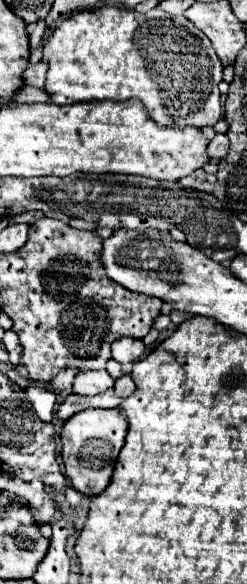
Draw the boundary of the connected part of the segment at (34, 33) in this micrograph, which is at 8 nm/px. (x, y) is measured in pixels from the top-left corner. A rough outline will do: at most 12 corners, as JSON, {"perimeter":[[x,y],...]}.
{"perimeter":[[45,21],[27,25],[31,47],[41,45],[45,29]]}

